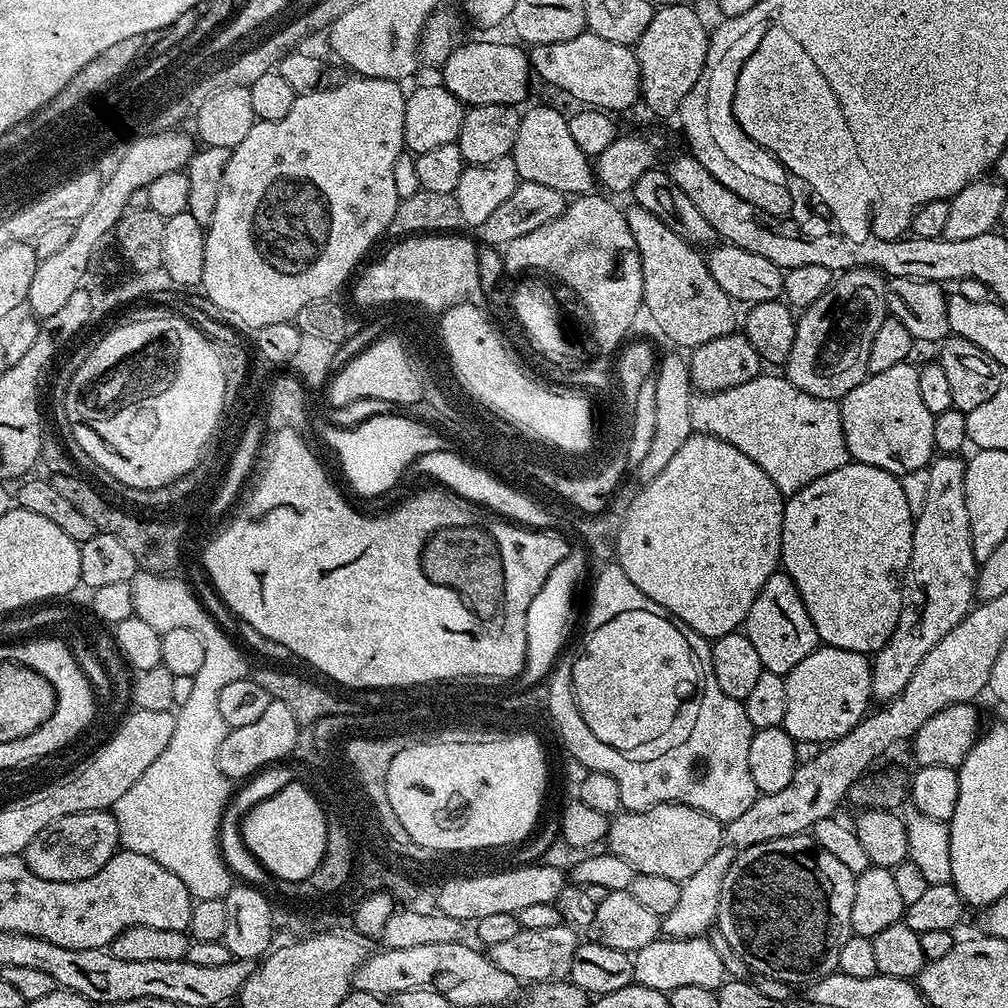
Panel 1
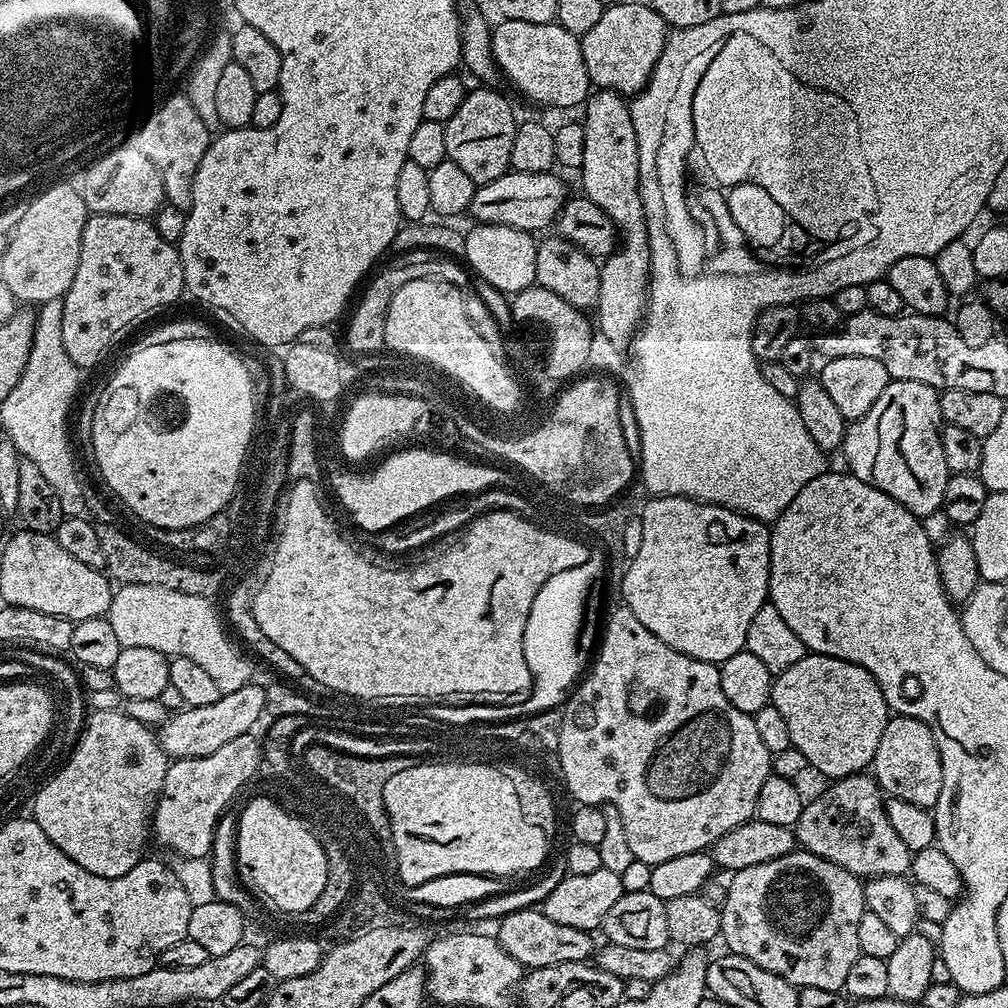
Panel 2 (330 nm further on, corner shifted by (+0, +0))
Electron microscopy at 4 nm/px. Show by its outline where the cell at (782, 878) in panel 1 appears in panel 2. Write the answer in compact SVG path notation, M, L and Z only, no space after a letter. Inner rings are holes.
M797 850L758 866L746 866L746 870L731 873L729 880L732 881L720 908L720 936L728 943L731 955L746 958L762 966L762 970L786 978L797 989L817 987L834 992L843 989L846 973L861 955L858 922L866 909L860 877L818 854Z

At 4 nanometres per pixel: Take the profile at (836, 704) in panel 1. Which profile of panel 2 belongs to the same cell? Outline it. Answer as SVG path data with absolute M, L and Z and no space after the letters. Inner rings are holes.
M805 654L798 662L794 662L794 666L790 666L790 670L779 673L772 682L772 699L770 701L780 713L782 719L785 720L786 726L790 730L790 738L792 739L792 748L800 751L818 771L824 776L829 776L829 781L840 780L844 776L863 773L869 767L874 758L874 754L878 750L878 741L882 739L882 730L886 730L886 722L890 719L890 709L888 706L888 696L885 689L878 686L876 679L871 676L862 666L858 666L854 662L846 662L839 660L833 656L817 656L815 654Z

